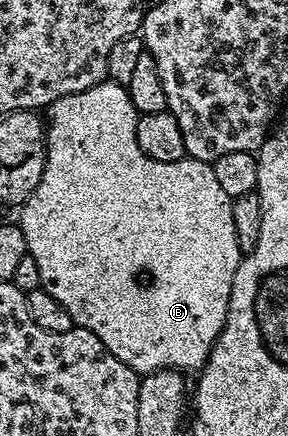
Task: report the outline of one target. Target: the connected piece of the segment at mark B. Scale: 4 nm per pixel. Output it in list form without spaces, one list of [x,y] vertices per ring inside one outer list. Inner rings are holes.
[[[105,79],[99,85],[89,87],[85,91],[77,91],[73,95],[65,95],[61,99],[57,99],[46,110],[45,113],[45,128],[47,130],[47,154],[45,155],[45,171],[41,175],[41,183],[37,183],[37,187],[33,191],[33,195],[29,195],[29,199],[23,202],[18,210],[17,224],[21,227],[21,231],[25,235],[25,243],[30,257],[37,263],[37,271],[41,271],[41,288],[49,291],[49,295],[53,295],[53,299],[57,299],[57,303],[61,303],[61,307],[65,307],[65,311],[69,311],[72,322],[78,328],[88,329],[93,331],[93,335],[97,335],[97,339],[101,339],[101,343],[105,343],[105,347],[113,355],[117,355],[117,359],[121,359],[121,363],[125,363],[130,369],[140,375],[155,373],[158,369],[177,369],[180,371],[198,371],[203,368],[207,362],[207,356],[211,353],[211,347],[216,339],[221,335],[223,324],[227,318],[227,308],[229,307],[229,299],[233,291],[233,275],[237,271],[241,254],[239,252],[239,244],[237,243],[237,227],[233,227],[233,207],[231,206],[232,198],[225,195],[225,190],[217,183],[217,175],[213,175],[213,164],[206,161],[198,161],[192,157],[184,156],[181,161],[173,163],[161,163],[157,159],[149,159],[145,155],[145,151],[141,151],[141,147],[137,143],[137,123],[139,122],[140,114],[133,107],[133,103],[127,94],[125,85],[118,85],[117,82]]]

